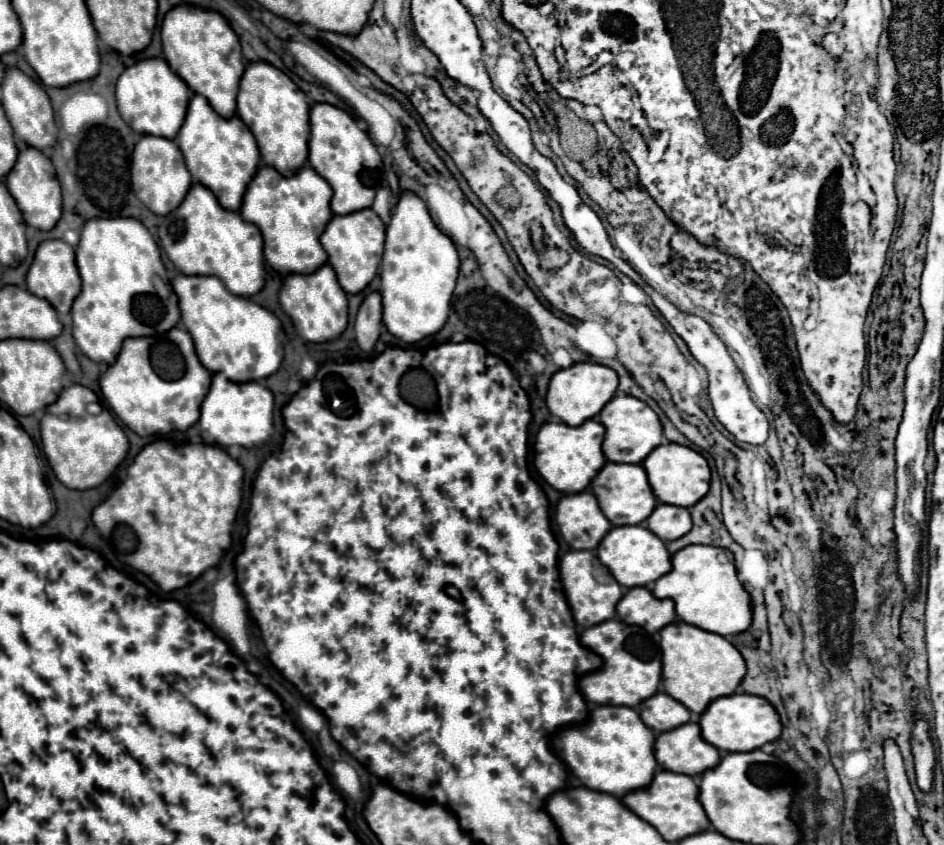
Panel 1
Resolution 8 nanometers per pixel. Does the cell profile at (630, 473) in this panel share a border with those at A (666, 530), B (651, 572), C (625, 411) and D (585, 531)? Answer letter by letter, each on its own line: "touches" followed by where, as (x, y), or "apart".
A: touches (651, 513)
B: touches (628, 524)
C: touches (623, 462)
D: touches (600, 507)

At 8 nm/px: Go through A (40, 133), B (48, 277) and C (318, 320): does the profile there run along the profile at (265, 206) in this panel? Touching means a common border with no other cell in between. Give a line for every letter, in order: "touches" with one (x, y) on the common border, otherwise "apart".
A: apart
B: apart
C: touches (306, 273)

